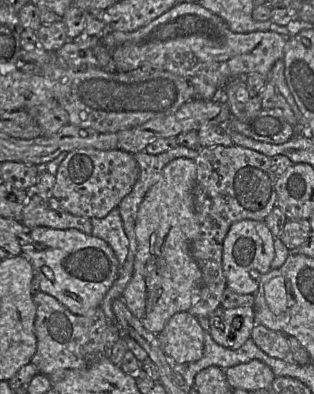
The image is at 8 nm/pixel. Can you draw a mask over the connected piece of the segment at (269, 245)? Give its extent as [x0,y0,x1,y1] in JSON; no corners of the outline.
[222,220,275,294]

